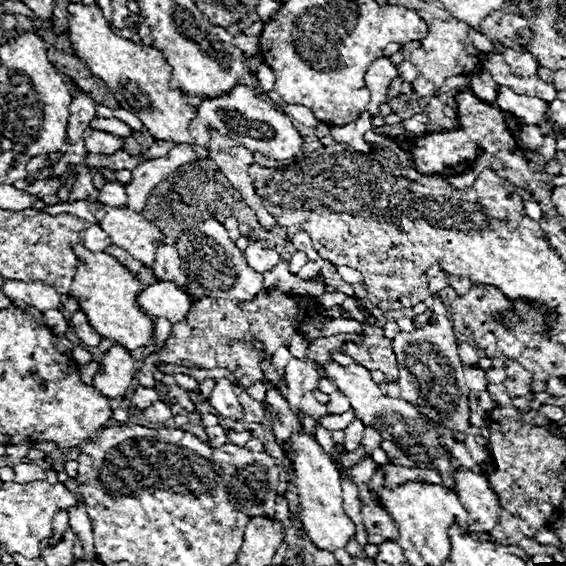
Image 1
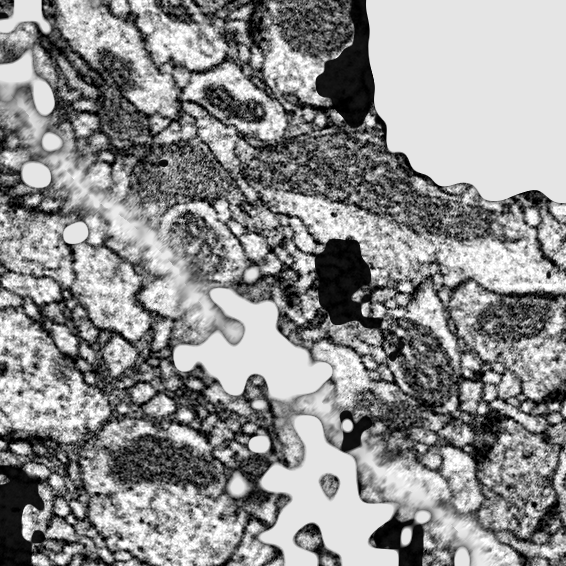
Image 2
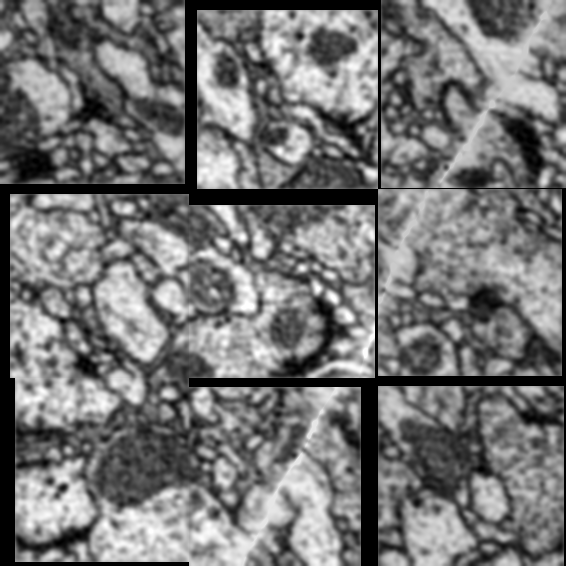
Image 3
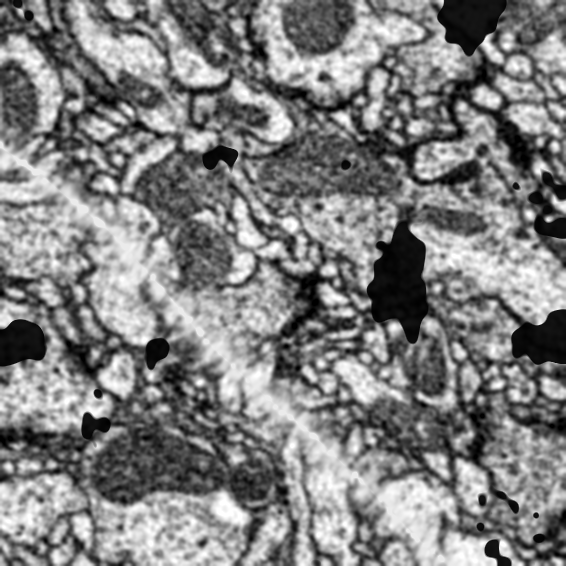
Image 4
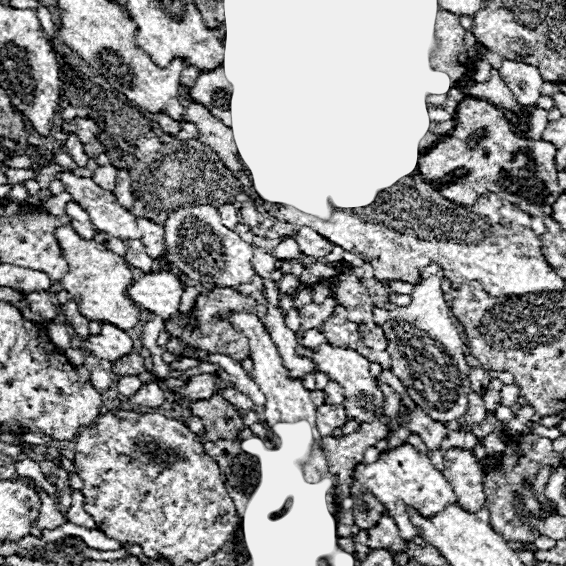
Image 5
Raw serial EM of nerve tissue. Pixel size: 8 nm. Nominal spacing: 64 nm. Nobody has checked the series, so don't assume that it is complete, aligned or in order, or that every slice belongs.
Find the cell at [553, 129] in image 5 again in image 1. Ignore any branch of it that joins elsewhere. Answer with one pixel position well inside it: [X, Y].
[560, 113]

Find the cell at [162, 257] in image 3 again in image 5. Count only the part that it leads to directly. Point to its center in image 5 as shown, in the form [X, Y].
[109, 218]

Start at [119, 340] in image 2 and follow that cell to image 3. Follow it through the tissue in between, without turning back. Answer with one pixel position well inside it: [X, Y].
[125, 378]

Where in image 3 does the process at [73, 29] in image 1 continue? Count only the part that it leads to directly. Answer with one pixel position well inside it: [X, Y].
[204, 158]

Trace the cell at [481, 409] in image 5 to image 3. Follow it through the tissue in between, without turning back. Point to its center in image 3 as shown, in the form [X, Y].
[469, 357]

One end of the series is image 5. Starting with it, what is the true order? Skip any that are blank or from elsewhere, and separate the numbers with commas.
5, 2, 1, 4, 3

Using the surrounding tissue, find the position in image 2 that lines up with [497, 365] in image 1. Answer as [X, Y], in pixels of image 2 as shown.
[495, 369]

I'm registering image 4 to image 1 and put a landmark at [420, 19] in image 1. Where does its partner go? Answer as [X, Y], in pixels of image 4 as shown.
[418, 24]

